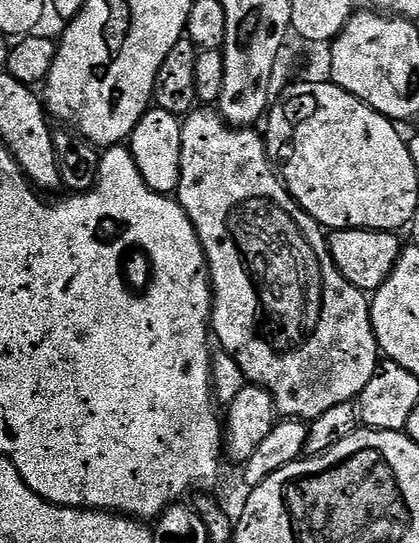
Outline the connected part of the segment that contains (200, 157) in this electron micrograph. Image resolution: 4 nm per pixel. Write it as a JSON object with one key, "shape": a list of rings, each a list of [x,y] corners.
{"shape":[[[204,106],[188,113],[182,124],[182,162],[180,163],[180,186],[178,199],[184,213],[190,218],[194,230],[200,239],[202,250],[208,258],[208,273],[212,277],[212,323],[211,331],[220,339],[219,347],[236,360],[245,381],[266,389],[276,403],[277,413],[281,417],[311,422],[317,420],[333,406],[355,401],[361,390],[370,382],[376,372],[382,353],[376,342],[376,331],[372,328],[372,309],[370,300],[334,266],[328,249],[328,236],[325,229],[317,224],[313,216],[307,216],[299,204],[293,200],[284,187],[273,161],[268,155],[265,137],[251,127],[233,128],[229,126],[219,111]]]}

